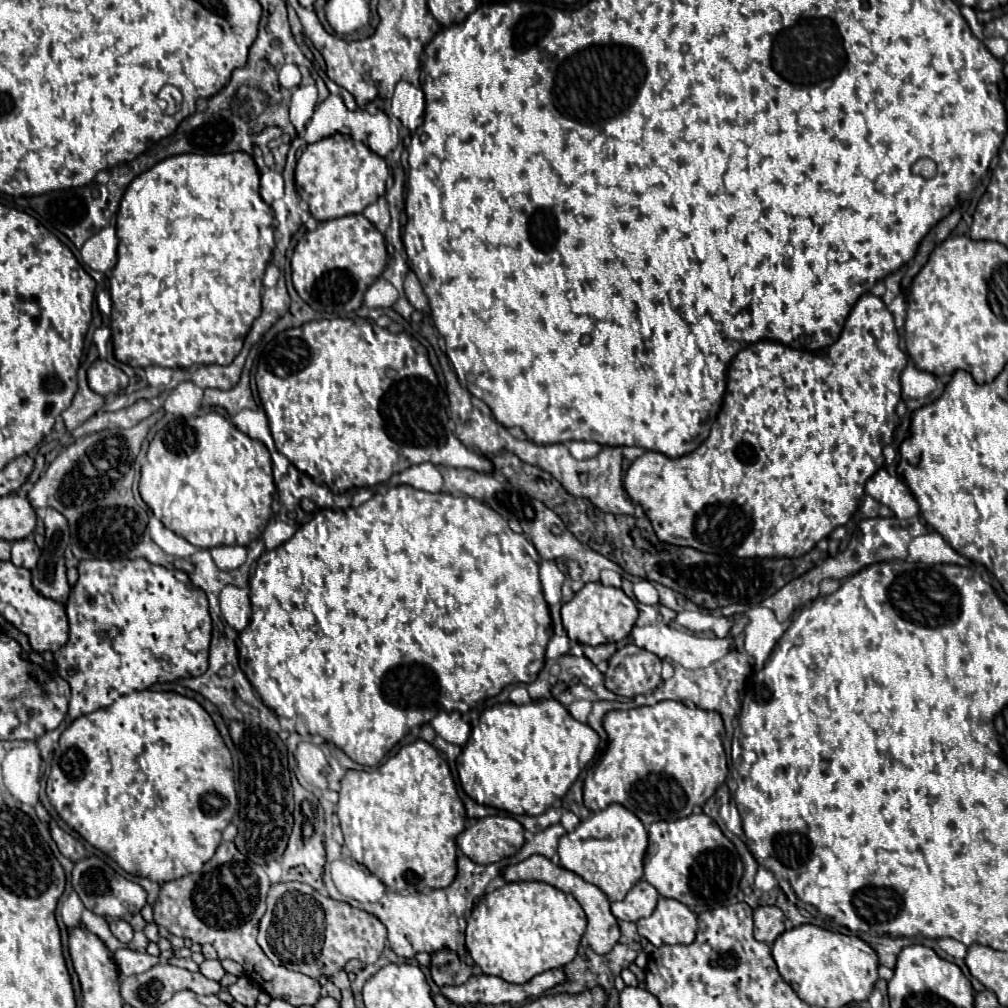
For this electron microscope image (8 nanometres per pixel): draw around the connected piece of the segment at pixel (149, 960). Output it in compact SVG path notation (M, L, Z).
M123 947L123 949L115 951L113 959L115 959L121 975L139 975L139 973L143 973L143 971L147 971L153 965L159 963L159 957L139 953L139 951L133 951L129 947Z

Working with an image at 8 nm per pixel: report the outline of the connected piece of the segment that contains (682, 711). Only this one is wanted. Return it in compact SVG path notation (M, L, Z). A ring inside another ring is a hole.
M659 701L653 707L635 707L629 711L609 711L603 719L609 747L603 759L587 771L583 785L585 807L601 811L609 803L619 803L633 811L645 827L653 821L675 821L693 813L695 805L703 805L728 773L727 758L721 743L723 719L717 711L689 709L681 701Z

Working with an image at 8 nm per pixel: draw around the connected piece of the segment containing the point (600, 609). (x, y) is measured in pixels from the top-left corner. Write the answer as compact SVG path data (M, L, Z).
M585 583L571 601L563 603L561 607L563 627L571 641L583 645L603 645L603 643L617 643L629 635L631 627L638 618L635 603L617 587L605 587L603 583Z

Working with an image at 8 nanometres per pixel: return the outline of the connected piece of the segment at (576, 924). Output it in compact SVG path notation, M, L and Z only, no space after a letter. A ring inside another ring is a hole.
M517 881L481 897L467 919L465 945L485 975L527 983L543 971L565 967L577 955L585 927L585 913L573 895L549 883Z

